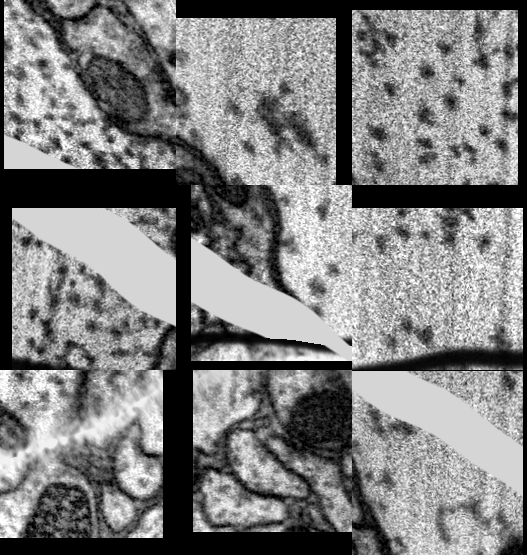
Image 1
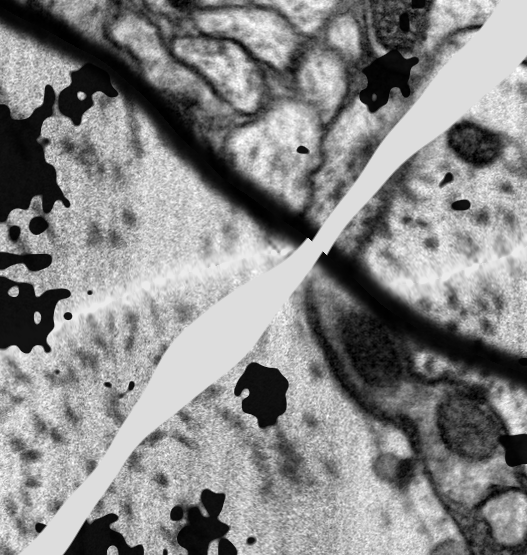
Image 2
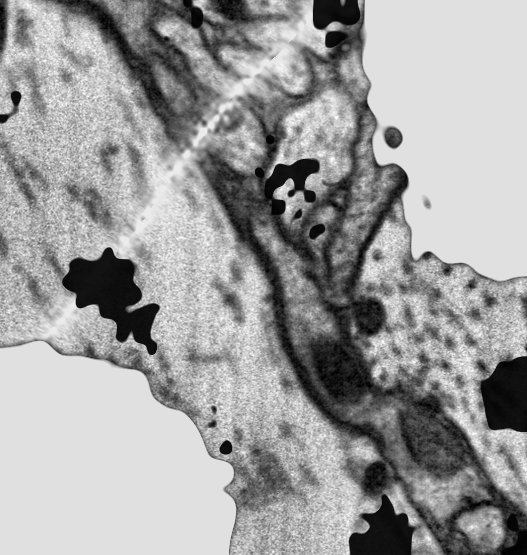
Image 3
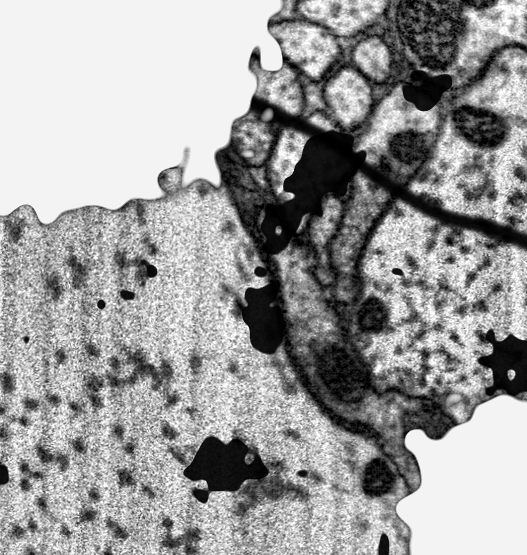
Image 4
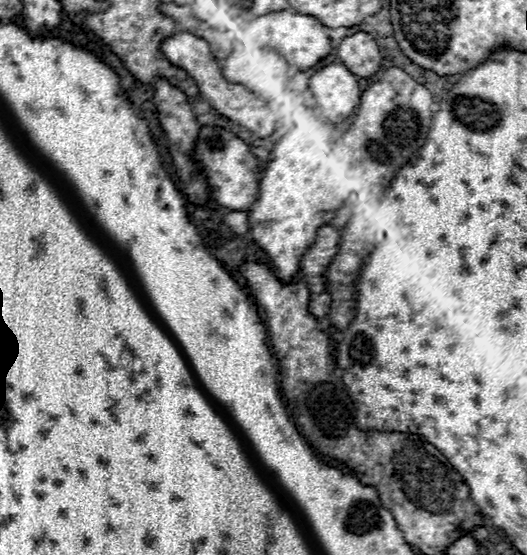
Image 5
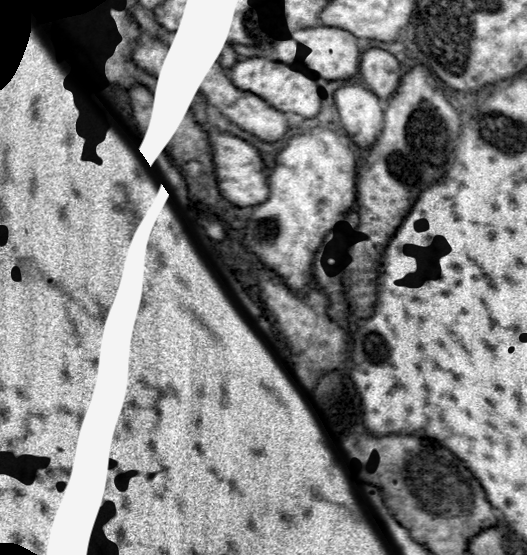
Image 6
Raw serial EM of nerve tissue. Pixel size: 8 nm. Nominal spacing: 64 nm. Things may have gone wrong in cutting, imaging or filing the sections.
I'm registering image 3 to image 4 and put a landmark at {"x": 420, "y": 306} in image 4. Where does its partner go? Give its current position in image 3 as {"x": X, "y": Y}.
{"x": 418, "y": 315}

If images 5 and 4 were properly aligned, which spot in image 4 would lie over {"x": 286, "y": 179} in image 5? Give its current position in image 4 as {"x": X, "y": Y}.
{"x": 297, "y": 145}

